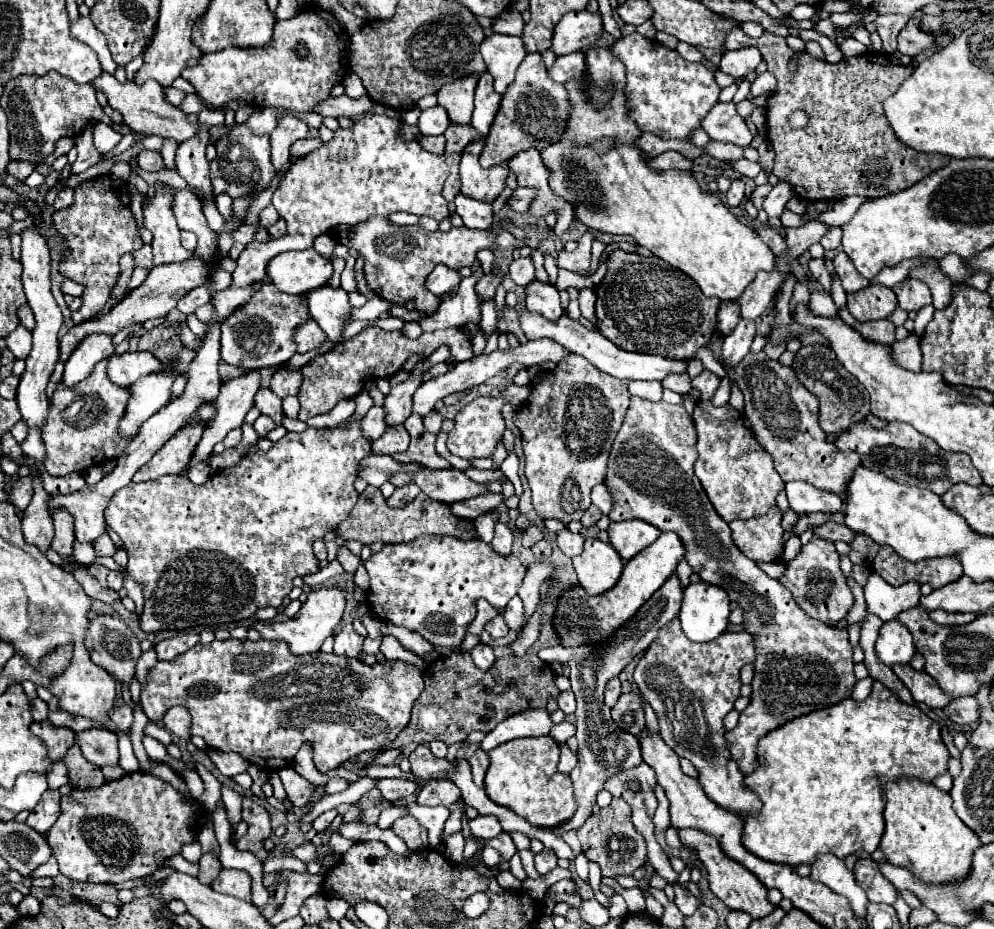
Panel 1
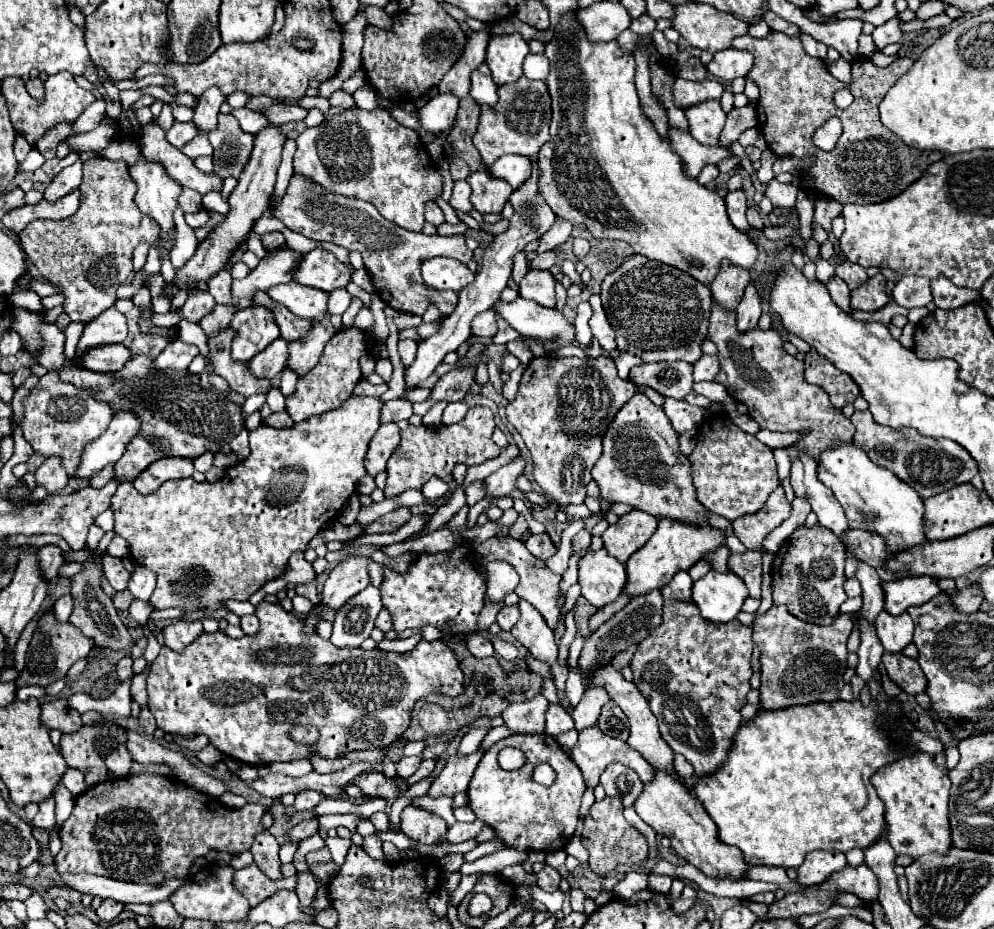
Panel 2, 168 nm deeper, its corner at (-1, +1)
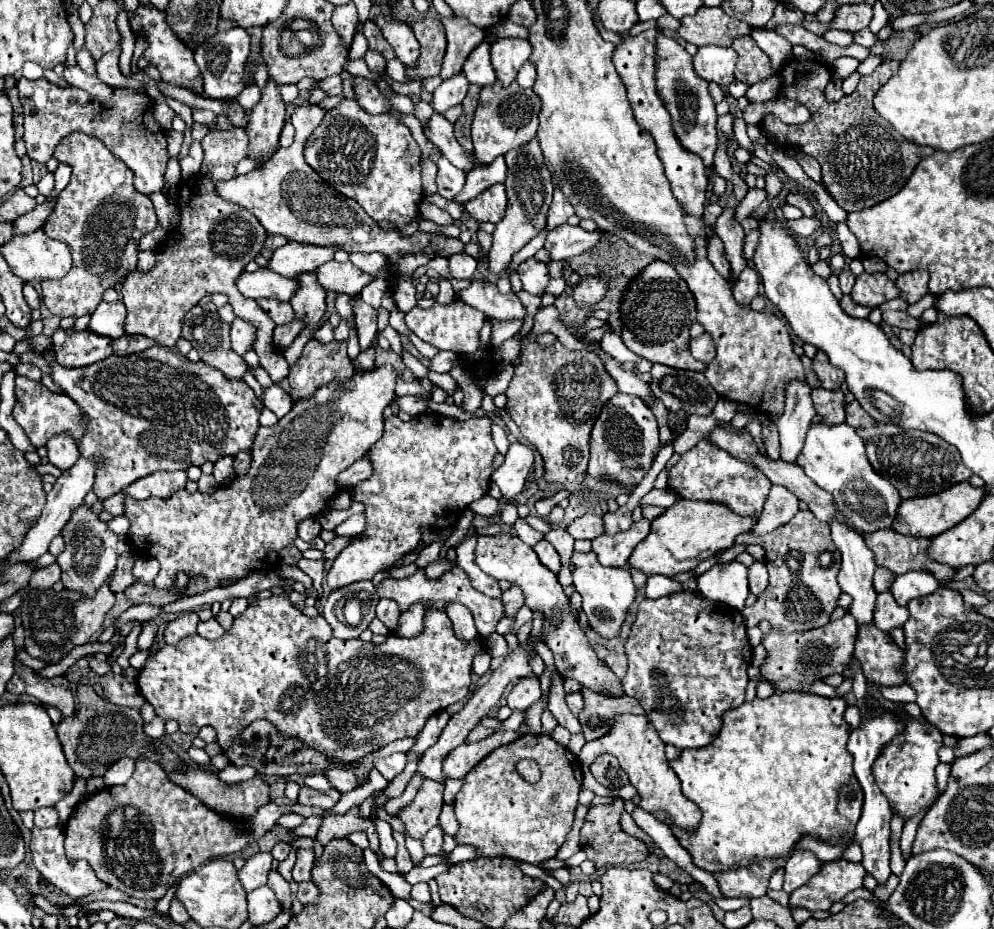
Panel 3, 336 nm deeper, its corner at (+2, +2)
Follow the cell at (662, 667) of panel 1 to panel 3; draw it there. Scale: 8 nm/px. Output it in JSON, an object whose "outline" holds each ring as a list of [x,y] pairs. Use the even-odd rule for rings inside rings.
{"outline":[[[681,591],[659,599],[643,599],[625,643],[625,651],[629,659],[629,669],[623,681],[625,693],[641,703],[661,741],[671,743],[679,751],[713,743],[721,731],[721,717],[725,711],[735,709],[745,701],[745,687],[749,683],[747,667],[751,665],[753,653],[747,639],[745,621],[739,611],[721,603],[709,603],[695,591]]]}

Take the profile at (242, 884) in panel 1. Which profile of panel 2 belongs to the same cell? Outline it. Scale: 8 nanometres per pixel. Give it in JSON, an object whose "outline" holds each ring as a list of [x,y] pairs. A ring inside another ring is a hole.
{"outline":[[[250,864],[242,870],[236,870],[234,874],[234,886],[248,898],[250,906],[256,906],[264,898],[272,896],[276,890],[294,890],[296,878],[286,878],[280,882],[272,882],[268,876],[262,874],[262,870],[256,864]]]}

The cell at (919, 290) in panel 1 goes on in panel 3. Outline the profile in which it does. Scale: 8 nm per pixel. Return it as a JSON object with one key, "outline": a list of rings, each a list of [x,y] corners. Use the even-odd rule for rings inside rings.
{"outline":[[[911,271],[899,275],[897,287],[901,291],[901,299],[905,299],[907,303],[917,303],[929,293],[927,283],[929,283],[929,273],[923,271]]]}

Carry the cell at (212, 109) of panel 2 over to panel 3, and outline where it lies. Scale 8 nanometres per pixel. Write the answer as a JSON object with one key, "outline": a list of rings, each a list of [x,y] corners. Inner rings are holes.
{"outline":[[[233,27],[229,31],[215,33],[195,51],[195,63],[199,65],[199,71],[203,75],[203,89],[205,89],[207,97],[235,99],[243,91],[243,87],[245,87],[243,63],[245,63],[249,51],[251,51],[251,35],[241,27]],[[215,71],[219,71],[219,73],[215,73]]]}

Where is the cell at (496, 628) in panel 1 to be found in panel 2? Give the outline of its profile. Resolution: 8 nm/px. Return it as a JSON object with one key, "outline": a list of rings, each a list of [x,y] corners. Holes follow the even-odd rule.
{"outline":[[[504,606],[498,612],[498,624],[502,630],[512,630],[512,626],[518,622],[520,614],[518,614],[518,606]]]}

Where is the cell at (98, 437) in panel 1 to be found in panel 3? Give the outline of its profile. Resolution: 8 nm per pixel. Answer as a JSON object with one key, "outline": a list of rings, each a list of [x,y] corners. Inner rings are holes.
{"outline":[[[19,375],[15,379],[15,395],[17,395],[17,403],[13,407],[13,417],[23,427],[25,435],[35,445],[35,449],[45,447],[47,441],[59,433],[73,437],[75,443],[81,441],[85,427],[89,423],[89,417],[81,411],[81,407],[71,397],[63,393],[53,393],[41,381],[33,381],[33,379],[19,377]]]}

